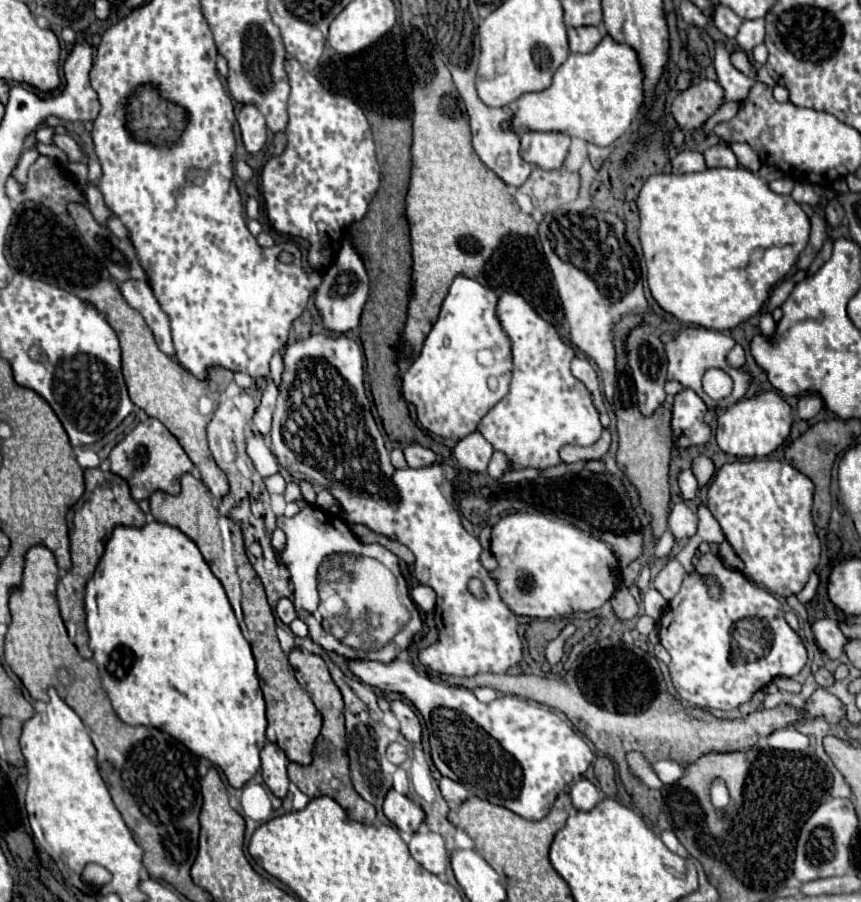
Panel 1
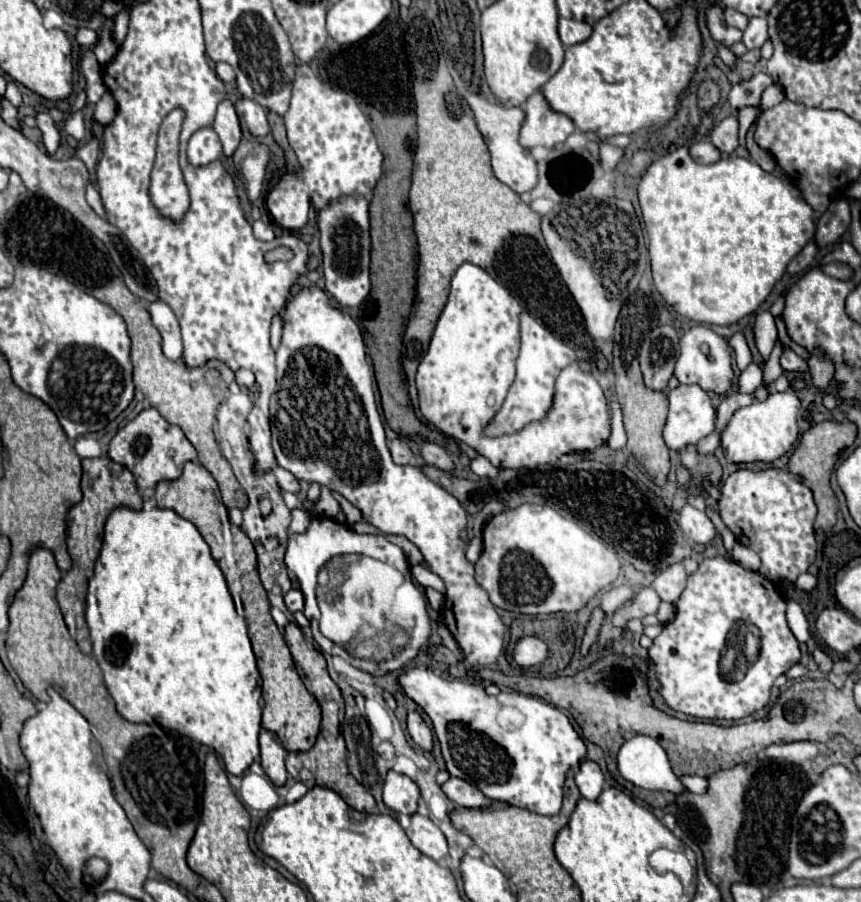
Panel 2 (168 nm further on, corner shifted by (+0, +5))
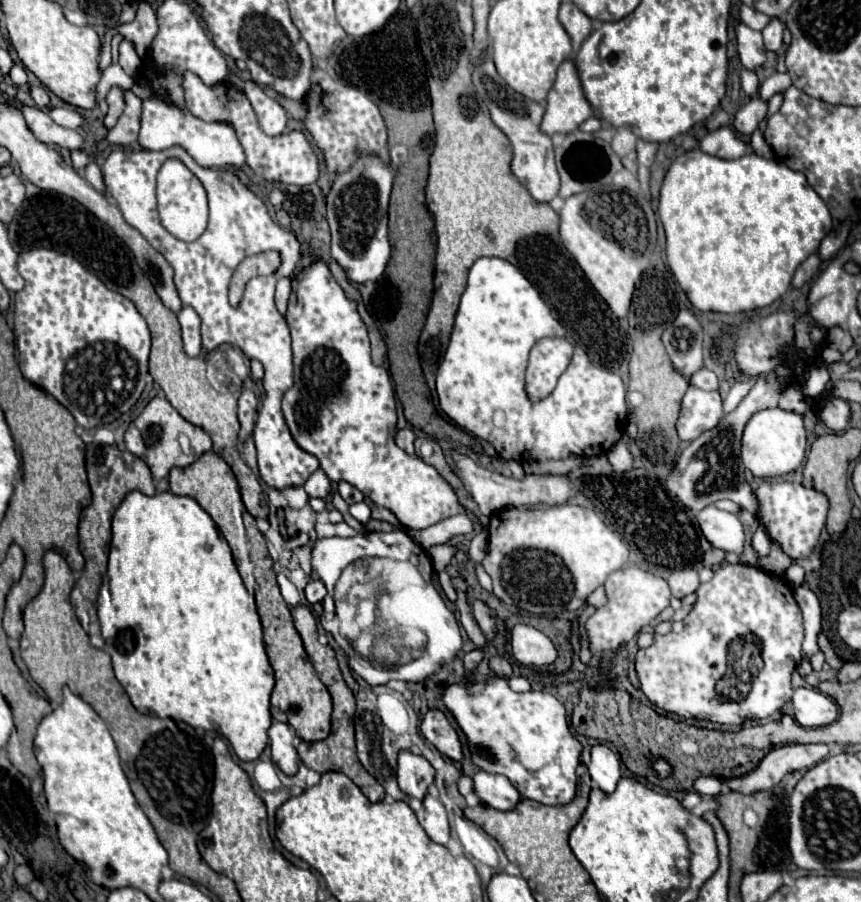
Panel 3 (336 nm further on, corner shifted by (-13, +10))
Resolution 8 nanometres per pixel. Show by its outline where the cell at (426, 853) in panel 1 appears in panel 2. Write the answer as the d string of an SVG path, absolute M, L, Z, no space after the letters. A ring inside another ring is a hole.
M421 814L411 816L411 826L406 831L409 840L417 850L421 850L425 856L433 860L441 860L447 856L447 840L443 832L427 818Z

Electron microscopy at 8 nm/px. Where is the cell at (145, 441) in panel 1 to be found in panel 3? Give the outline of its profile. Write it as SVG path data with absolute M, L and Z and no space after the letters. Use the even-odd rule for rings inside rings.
M154 397L146 409L130 423L124 435L126 449L140 457L152 471L154 479L164 479L172 467L188 467L206 451L212 451L212 439L196 425L188 423L166 397Z

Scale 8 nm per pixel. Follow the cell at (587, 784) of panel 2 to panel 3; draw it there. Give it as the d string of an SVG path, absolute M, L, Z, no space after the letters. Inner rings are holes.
M596 745L592 749L592 761L588 765L588 771L590 771L590 777L592 777L594 785L598 789L602 789L604 793L614 793L616 783L622 777L620 759L606 745Z

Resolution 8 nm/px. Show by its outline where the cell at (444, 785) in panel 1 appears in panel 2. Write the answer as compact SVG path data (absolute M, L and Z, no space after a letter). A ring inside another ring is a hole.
M449 778L441 788L451 802L463 808L485 808L491 804L491 798L461 778Z

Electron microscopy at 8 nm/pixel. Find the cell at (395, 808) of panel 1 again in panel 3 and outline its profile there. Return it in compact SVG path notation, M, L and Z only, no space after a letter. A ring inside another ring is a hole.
M402 751L398 757L398 787L414 799L424 799L434 781L434 767L420 755Z

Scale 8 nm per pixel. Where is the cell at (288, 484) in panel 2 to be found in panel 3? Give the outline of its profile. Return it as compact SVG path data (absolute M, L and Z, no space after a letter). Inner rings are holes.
M318 469L316 473L312 473L302 487L304 487L304 491L306 491L310 497L320 497L320 499L328 497L328 493L330 493L330 489L332 489L328 477L326 477L324 471L320 471L320 469Z

